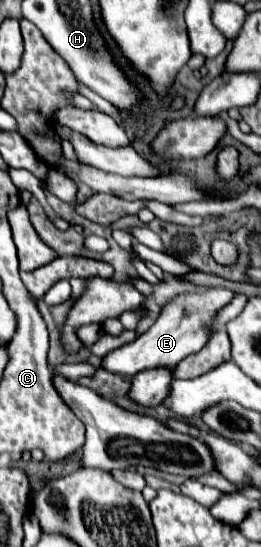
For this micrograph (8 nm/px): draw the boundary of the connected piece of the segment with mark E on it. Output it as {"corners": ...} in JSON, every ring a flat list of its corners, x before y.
{"corners":[[206,288,206,290,196,290,196,292,186,292,186,294,174,296,160,310,160,316,156,318,152,328,148,332,144,332,142,336,138,336,136,342,124,344,118,350,110,352,104,358,102,368,110,370,114,374,122,374,122,376,134,376,146,368,176,366,182,358,198,352,208,342,212,320,226,304,230,304,232,296,234,294,226,288]]}

